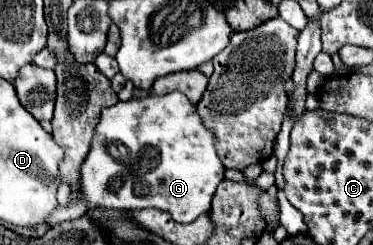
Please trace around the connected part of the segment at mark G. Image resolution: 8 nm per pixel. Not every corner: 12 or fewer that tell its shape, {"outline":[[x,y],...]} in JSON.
{"outline":[[186,95],[106,107],[80,201],[210,211],[224,179],[214,135]]}

